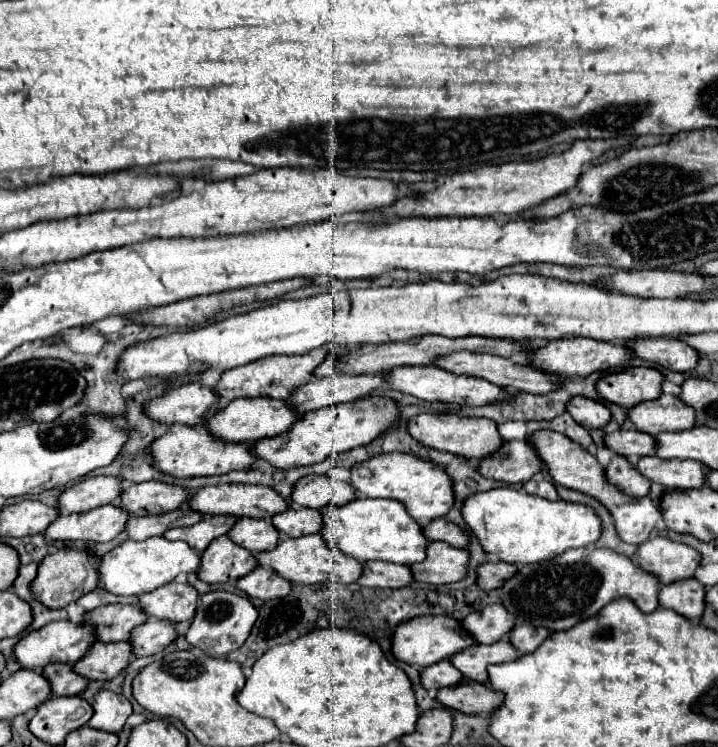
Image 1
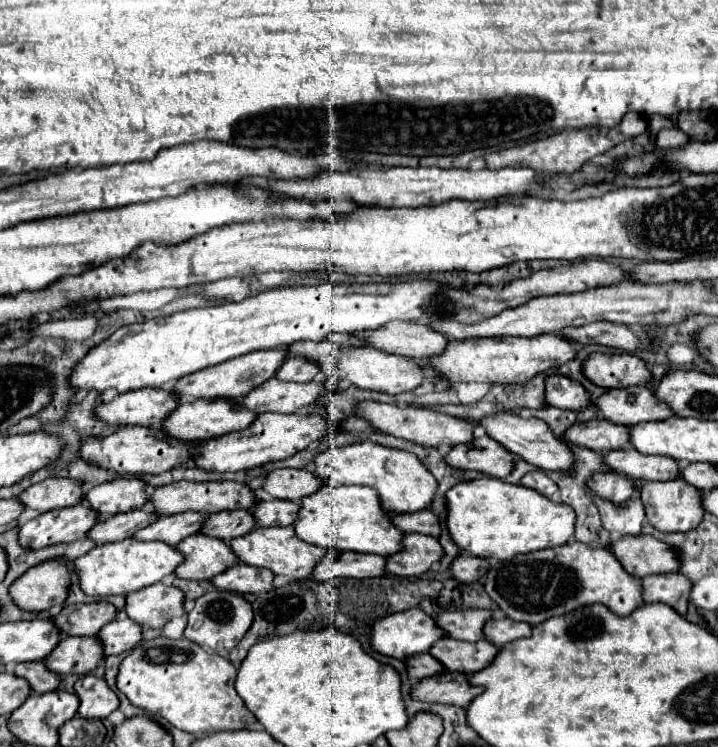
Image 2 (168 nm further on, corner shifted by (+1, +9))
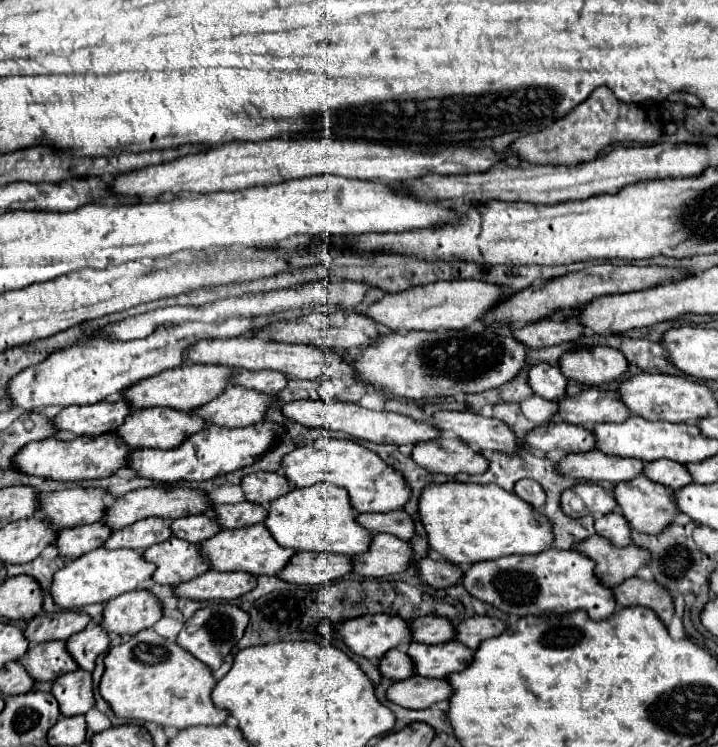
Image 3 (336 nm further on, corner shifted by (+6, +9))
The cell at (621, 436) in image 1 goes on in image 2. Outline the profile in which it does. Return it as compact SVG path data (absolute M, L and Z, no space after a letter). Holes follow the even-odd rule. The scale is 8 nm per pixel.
M592 419L570 427L570 431L566 431L564 435L564 441L572 445L588 447L596 453L606 453L628 445L628 427L608 423L602 419Z

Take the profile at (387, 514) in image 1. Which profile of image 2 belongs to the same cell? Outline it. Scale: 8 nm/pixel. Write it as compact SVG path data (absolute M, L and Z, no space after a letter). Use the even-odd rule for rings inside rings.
M322 485L320 491L300 501L298 519L292 527L298 539L304 539L310 545L320 545L324 549L360 547L356 553L376 553L384 557L402 549L402 531L398 531L386 511L382 511L378 493L372 487Z

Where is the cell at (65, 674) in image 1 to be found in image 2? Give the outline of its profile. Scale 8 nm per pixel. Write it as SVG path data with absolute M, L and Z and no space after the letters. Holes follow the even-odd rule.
M42 661L18 663L14 669L14 675L26 679L34 693L48 693L48 691L54 691L58 687L58 675L48 671Z

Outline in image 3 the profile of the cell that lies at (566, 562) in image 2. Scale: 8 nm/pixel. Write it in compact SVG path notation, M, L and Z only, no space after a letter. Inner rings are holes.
M547 549L537 555L509 555L495 561L475 563L463 575L465 589L485 603L501 609L503 613L525 617L525 615L563 615L577 609L585 609L595 621L613 615L617 603L611 587L605 587L595 575L595 563L575 551Z

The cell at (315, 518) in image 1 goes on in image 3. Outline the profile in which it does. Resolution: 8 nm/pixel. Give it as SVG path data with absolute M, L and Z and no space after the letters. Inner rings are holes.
M243 501L237 505L213 505L213 507L215 507L215 517L223 525L223 529L239 529L263 523L269 515L269 511L263 505L251 501Z

